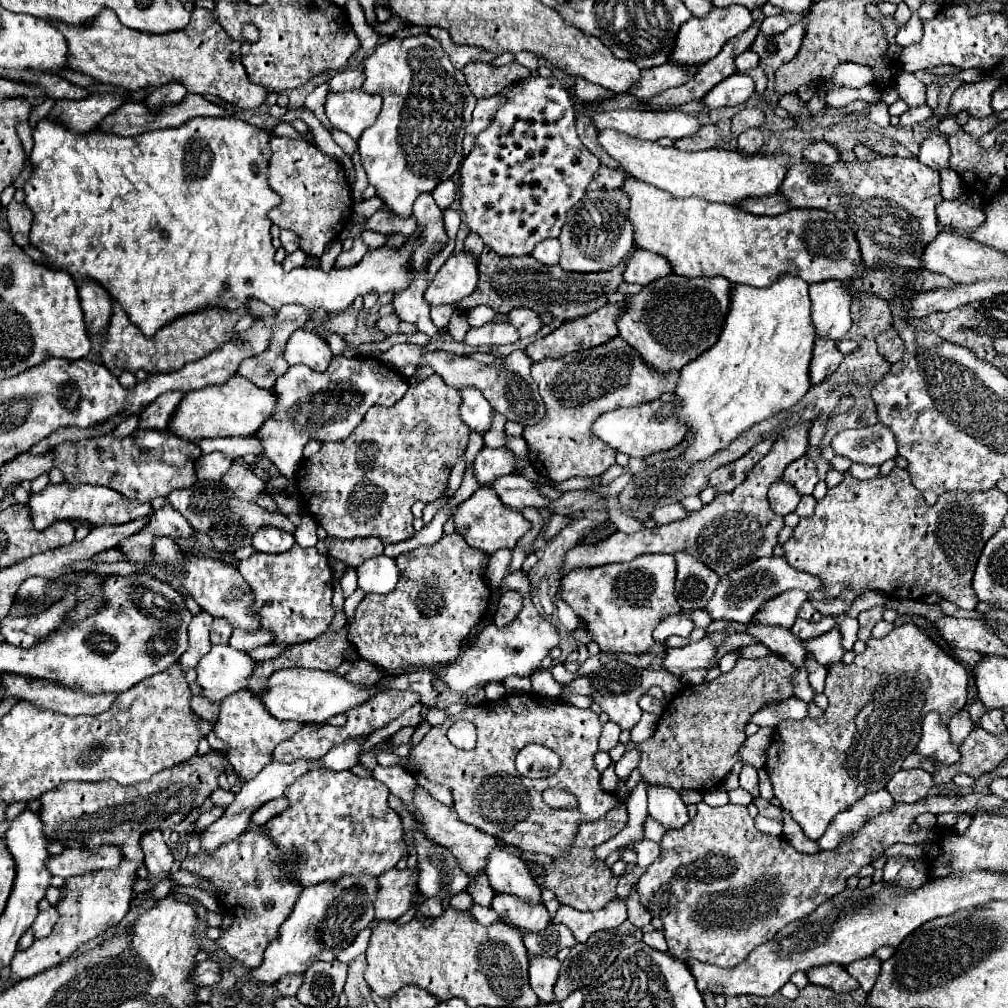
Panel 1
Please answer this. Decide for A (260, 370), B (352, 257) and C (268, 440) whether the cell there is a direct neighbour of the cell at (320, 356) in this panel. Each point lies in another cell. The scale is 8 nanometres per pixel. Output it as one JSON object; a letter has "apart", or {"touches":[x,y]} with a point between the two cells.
{"A":{"touches":[285,348]},"B":"apart","C":{"touches":[311,368]}}

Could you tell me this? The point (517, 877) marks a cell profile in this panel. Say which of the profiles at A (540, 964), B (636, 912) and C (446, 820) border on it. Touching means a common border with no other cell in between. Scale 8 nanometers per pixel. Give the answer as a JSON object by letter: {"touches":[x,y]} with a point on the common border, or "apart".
{"A":"apart","B":"apart","C":{"touches":[487,856]}}

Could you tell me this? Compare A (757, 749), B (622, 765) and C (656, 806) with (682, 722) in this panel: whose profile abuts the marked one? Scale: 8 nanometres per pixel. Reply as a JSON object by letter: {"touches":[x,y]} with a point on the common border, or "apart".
{"A":{"touches":[739,748]},"B":{"touches":[639,756]},"C":{"touches":[665,784]}}

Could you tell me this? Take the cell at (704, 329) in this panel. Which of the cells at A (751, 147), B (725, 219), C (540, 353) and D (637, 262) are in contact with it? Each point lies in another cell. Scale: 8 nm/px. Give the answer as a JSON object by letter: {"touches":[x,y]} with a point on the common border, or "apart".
{"A":"apart","B":{"touches":[702,277]},"C":{"touches":[615,319]},"D":{"touches":[657,278]}}

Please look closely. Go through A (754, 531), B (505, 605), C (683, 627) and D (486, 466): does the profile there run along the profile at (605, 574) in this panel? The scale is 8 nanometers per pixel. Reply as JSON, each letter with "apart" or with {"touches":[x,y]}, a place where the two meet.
{"A":{"touches":[616,562]},"B":"apart","C":{"touches":[659,622]},"D":"apart"}

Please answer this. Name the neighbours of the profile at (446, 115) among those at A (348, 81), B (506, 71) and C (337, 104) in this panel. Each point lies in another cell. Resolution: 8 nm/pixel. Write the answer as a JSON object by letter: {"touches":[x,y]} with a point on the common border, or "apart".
{"A":{"touches":[363,75]},"B":{"touches":[468,85]},"C":{"touches":[378,113]}}

